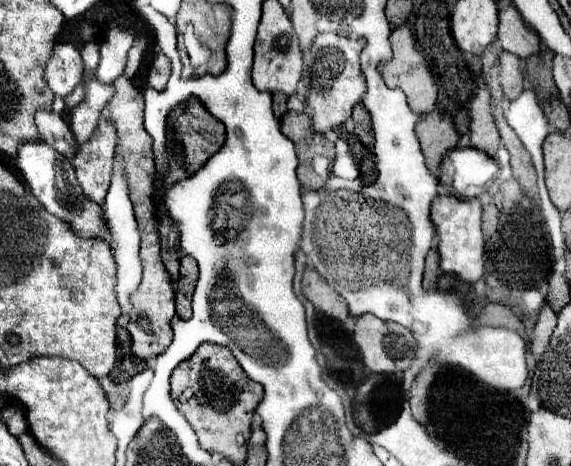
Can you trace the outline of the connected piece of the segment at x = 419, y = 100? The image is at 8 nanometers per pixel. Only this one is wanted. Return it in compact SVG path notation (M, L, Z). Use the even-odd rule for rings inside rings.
M399 26L393 30L391 34L391 48L393 48L393 58L385 64L379 64L379 70L387 82L389 88L401 88L407 96L407 102L409 102L409 108L423 116L423 114L429 114L435 110L435 100L437 100L437 88L435 88L435 80L429 72L429 68L425 66L425 60L421 56L421 52L415 48L415 40L409 32L407 26Z

